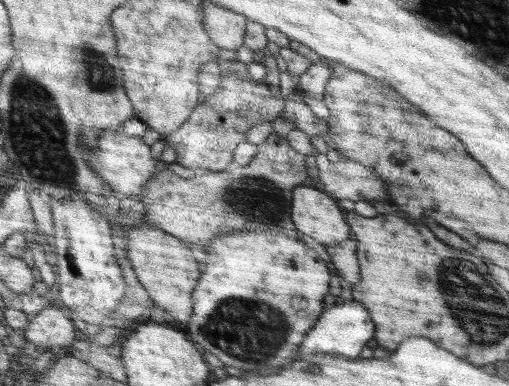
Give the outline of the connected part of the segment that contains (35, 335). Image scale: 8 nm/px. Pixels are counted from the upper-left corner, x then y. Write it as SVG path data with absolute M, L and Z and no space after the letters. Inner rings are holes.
M50 304L34 315L30 324L21 333L28 342L33 342L38 349L62 348L69 351L71 342L76 337L75 325L67 307Z

